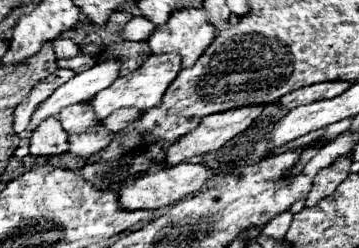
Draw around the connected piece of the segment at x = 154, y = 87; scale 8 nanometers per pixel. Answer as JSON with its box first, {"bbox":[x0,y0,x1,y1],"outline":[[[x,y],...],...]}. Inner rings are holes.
{"bbox":[91,53,181,121],"outline":[[[177,53],[151,55],[137,71],[133,71],[133,73],[129,73],[125,77],[117,77],[117,81],[113,81],[113,85],[109,85],[97,97],[91,99],[95,119],[103,121],[109,113],[113,113],[115,109],[121,109],[121,107],[137,107],[137,109],[153,109],[153,107],[157,107],[161,103],[163,93],[175,81],[179,71],[181,71],[181,57]]]}

